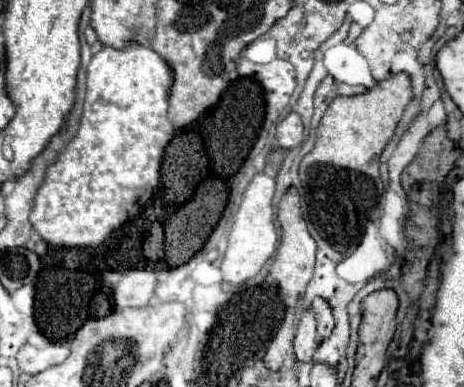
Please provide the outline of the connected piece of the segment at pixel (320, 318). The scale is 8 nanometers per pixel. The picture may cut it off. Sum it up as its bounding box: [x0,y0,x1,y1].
[312,298,334,338]

